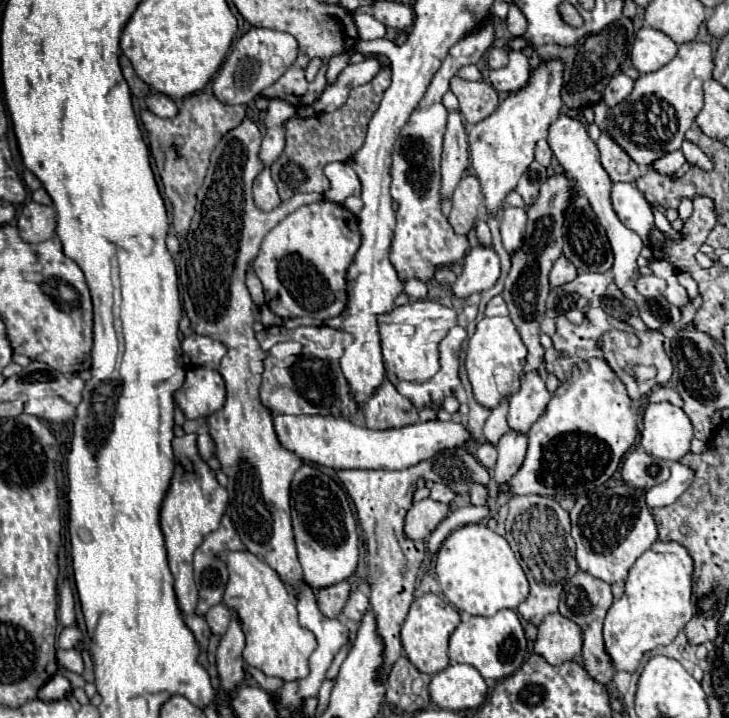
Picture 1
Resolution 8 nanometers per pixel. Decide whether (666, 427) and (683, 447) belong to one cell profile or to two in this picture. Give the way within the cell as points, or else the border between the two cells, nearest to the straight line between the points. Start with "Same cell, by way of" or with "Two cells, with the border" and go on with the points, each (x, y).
Same cell, by way of (672, 440)

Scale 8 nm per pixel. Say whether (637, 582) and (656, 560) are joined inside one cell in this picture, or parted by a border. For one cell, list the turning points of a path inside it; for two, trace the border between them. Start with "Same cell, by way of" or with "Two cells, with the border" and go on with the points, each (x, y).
Same cell, by way of (634, 580), (639, 569)

